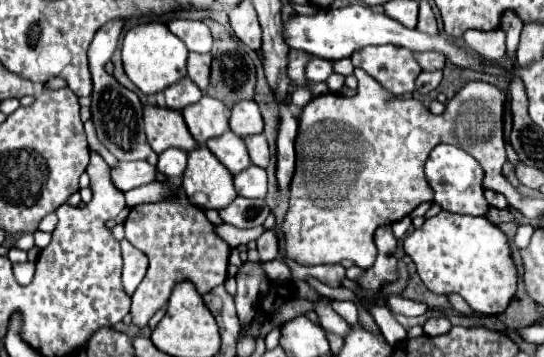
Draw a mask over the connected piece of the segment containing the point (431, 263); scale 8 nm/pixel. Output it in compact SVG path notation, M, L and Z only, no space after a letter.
M441 210L437 216L427 218L421 228L413 230L405 238L403 248L415 262L417 274L421 276L423 284L431 292L435 292L435 294L453 294L455 292L455 294L463 296L467 300L467 304L479 314L501 314L517 292L519 276L517 276L517 268L515 268L515 262L511 256L509 240L501 232L501 228L495 226L485 216L461 216L461 214Z

